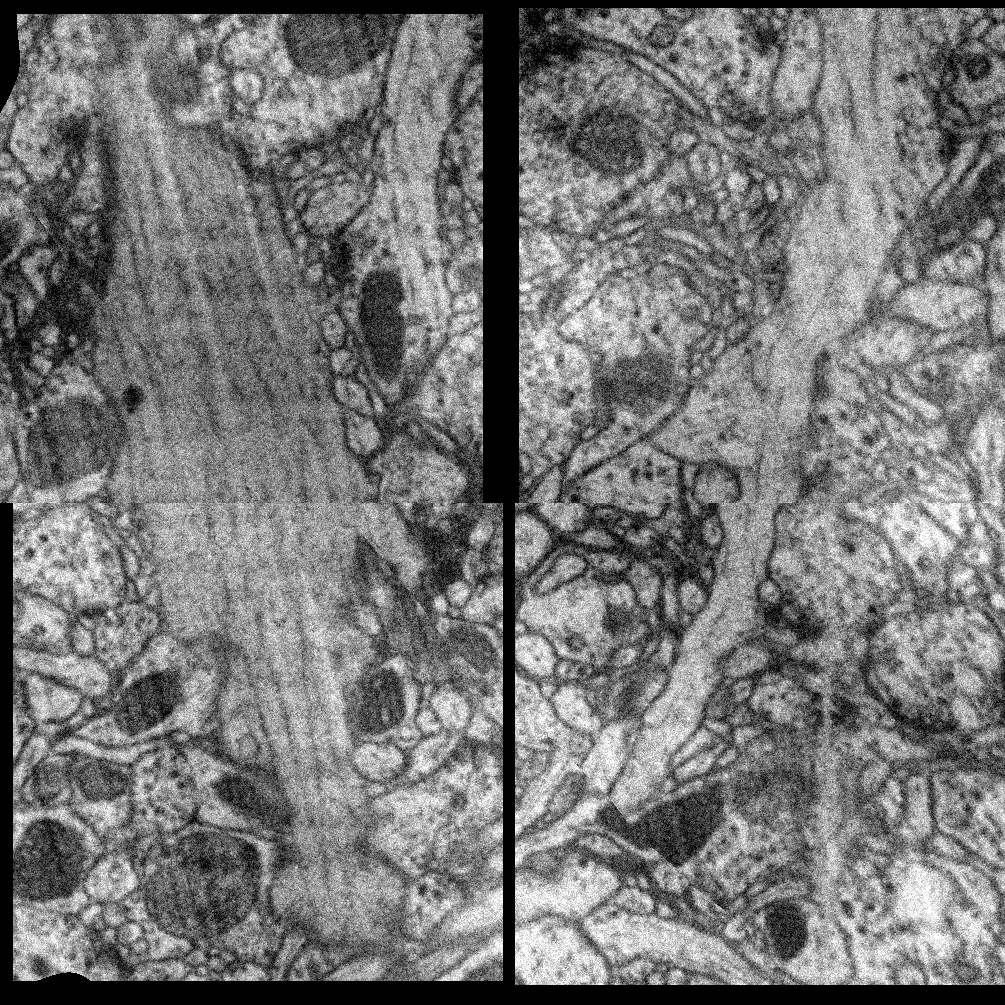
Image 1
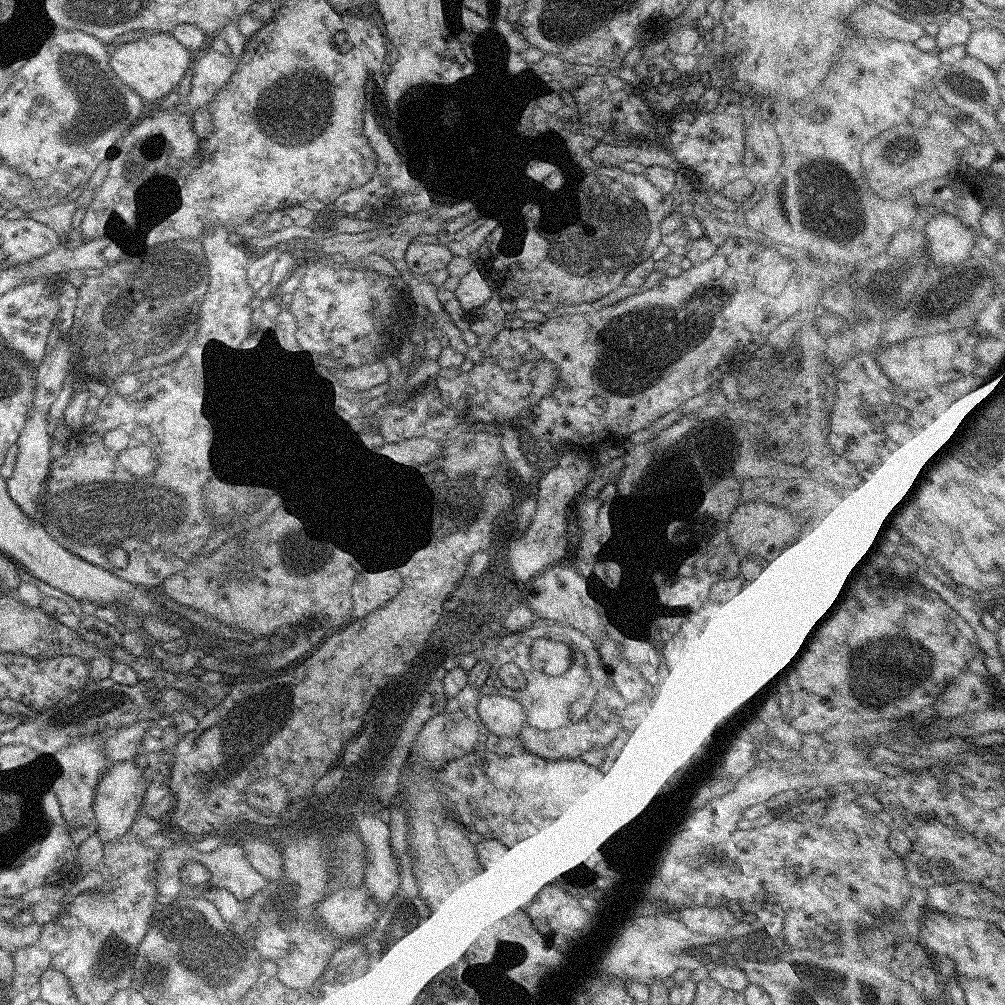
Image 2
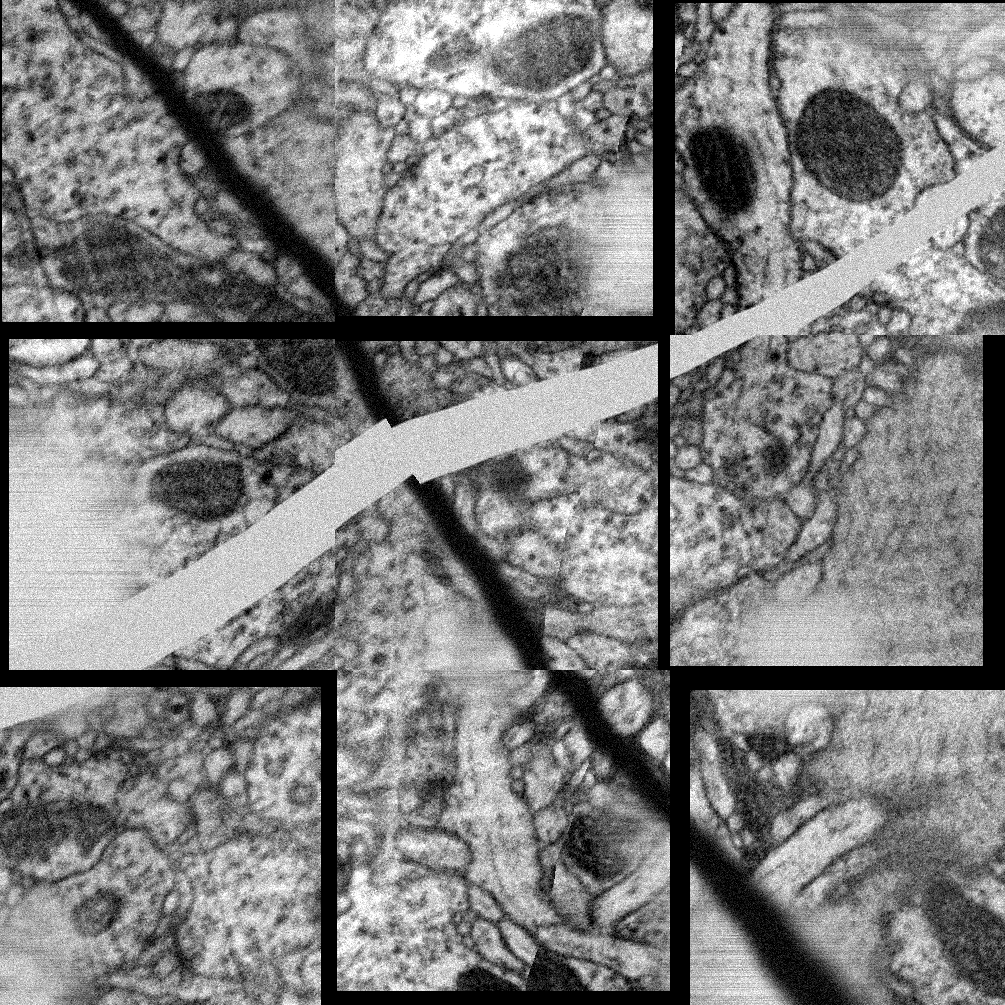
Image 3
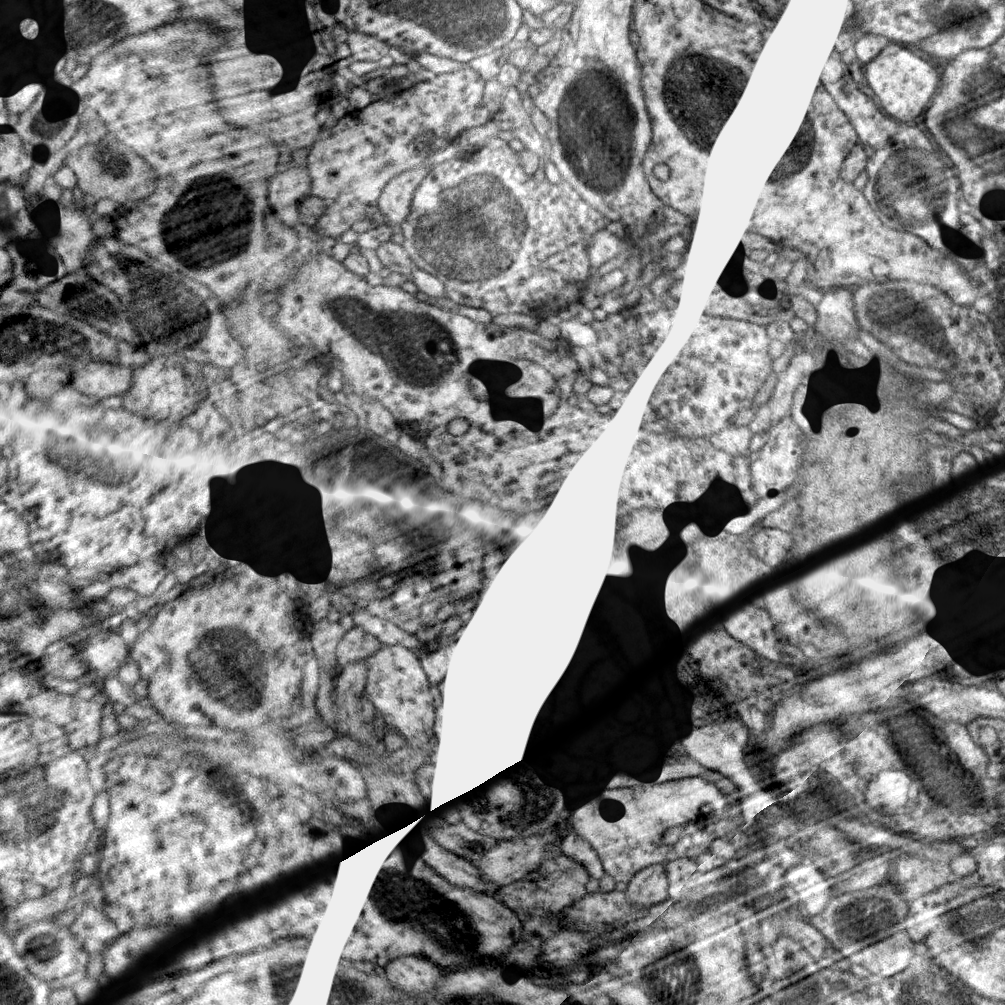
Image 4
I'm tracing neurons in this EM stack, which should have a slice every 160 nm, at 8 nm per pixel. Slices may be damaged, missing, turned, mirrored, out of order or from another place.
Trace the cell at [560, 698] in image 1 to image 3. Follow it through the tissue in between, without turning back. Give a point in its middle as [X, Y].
[617, 904]

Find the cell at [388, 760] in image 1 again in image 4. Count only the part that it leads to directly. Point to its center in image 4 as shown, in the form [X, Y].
[804, 886]

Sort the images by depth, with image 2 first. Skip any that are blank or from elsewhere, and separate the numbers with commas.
2, 4, 3, 1

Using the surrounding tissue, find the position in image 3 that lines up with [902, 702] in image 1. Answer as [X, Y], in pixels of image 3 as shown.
[293, 922]

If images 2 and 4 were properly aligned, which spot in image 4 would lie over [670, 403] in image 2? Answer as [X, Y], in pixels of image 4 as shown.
[382, 408]

